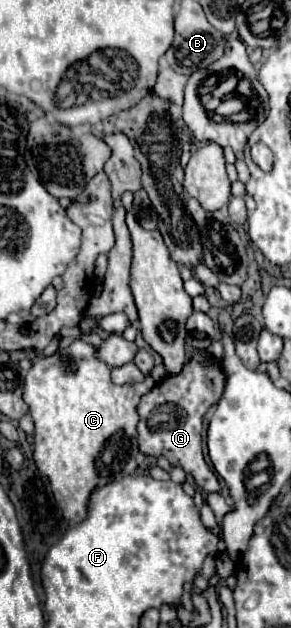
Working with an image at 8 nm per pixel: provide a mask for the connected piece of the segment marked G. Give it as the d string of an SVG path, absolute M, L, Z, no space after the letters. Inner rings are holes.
M197 350L191 360L183 366L183 372L175 376L165 376L161 382L153 386L151 392L147 392L137 412L141 416L139 420L139 450L147 456L159 458L165 456L173 466L183 468L189 476L193 476L195 486L205 492L219 492L219 482L213 472L209 472L209 466L203 460L201 452L201 422L203 414L221 400L225 390L225 372L221 364L207 354L205 350Z

